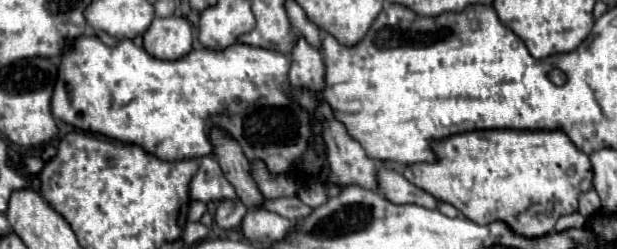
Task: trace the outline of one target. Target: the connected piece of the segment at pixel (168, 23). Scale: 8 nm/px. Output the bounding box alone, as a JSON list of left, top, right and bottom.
[143,17,191,59]

